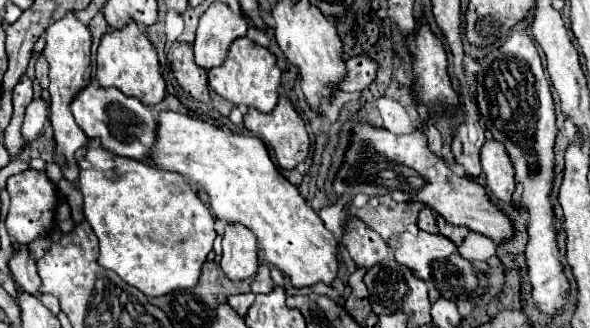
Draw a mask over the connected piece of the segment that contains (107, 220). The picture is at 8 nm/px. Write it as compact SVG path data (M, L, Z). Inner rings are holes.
M90 144L82 150L82 158L78 164L78 186L84 194L84 218L100 240L100 266L114 270L124 282L138 288L144 296L164 296L172 290L188 290L196 286L200 268L212 250L216 232L210 208L198 198L184 176L146 166L132 158L116 156L98 144Z

